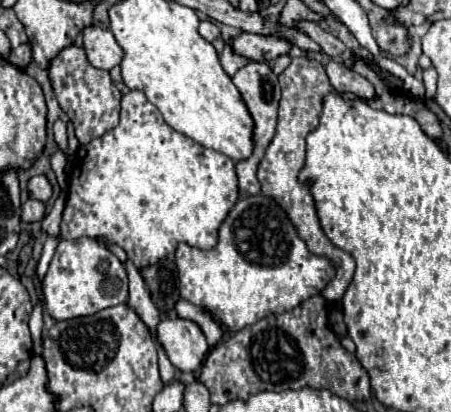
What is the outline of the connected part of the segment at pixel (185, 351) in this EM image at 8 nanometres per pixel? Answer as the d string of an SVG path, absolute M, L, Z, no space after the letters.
M164 317L156 327L156 343L164 349L170 363L180 371L196 371L208 353L204 333L194 321Z

